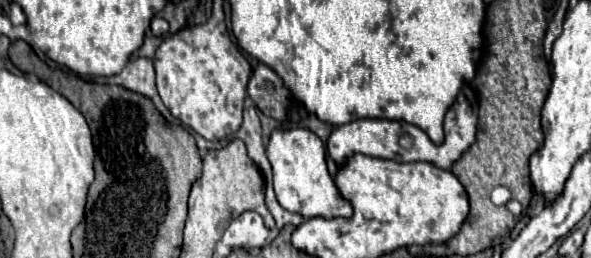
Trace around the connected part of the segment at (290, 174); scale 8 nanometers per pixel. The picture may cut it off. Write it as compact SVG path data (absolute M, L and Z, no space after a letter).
M290 129L290 131L274 131L270 135L270 143L266 147L268 159L272 163L274 169L274 191L276 191L276 199L278 203L292 213L298 213L306 219L310 217L324 217L324 219L334 219L334 217L352 217L352 205L350 201L346 201L340 193L338 187L334 185L334 179L328 171L326 165L326 149L324 143L308 129Z

